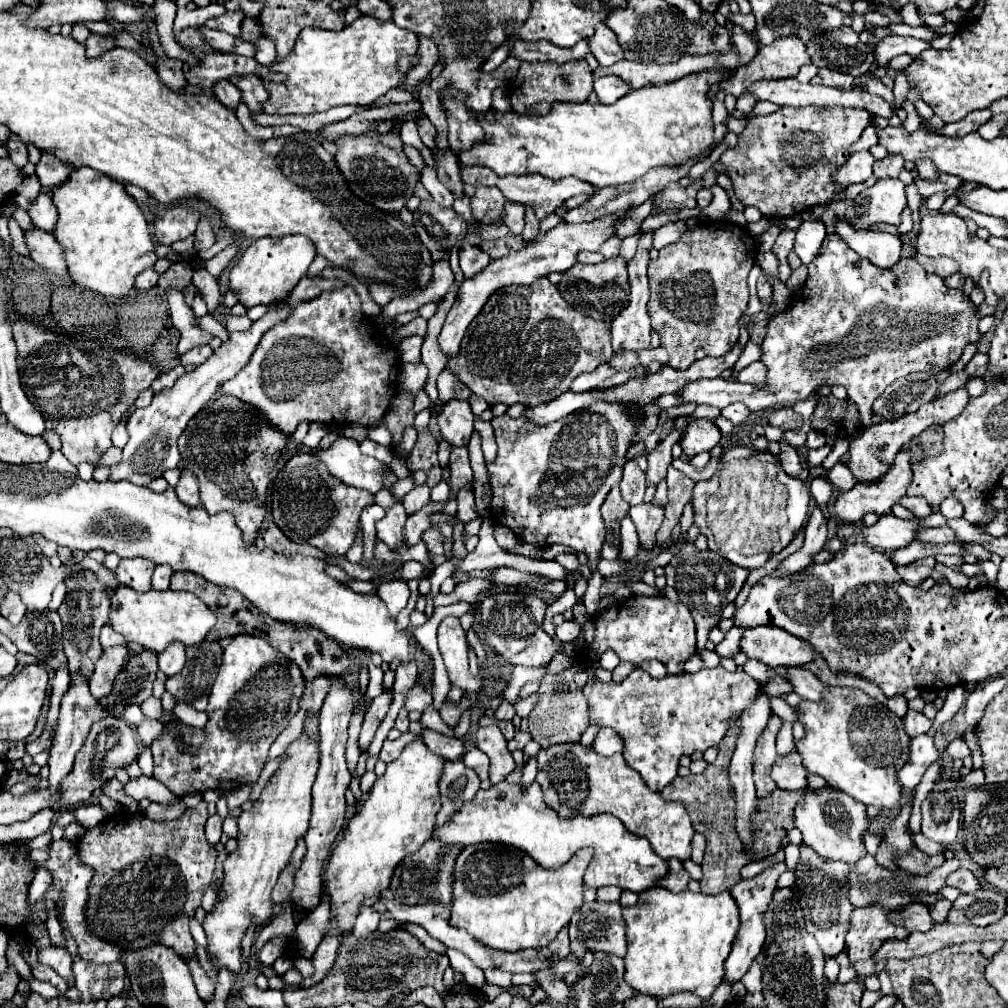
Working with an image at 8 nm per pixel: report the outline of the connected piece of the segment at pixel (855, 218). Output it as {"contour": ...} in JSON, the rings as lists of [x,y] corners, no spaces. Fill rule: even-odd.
{"contour":[[[882,178],[872,188],[866,188],[862,202],[848,208],[846,216],[854,228],[868,228],[874,222],[898,224],[900,212],[906,208],[904,184],[898,178]]]}

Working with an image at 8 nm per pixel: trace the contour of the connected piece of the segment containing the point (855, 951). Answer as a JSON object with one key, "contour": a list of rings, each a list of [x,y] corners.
{"contour":[[[870,904],[862,908],[854,908],[850,918],[850,930],[846,934],[846,948],[850,962],[866,960],[872,952],[884,942],[892,938],[906,938],[910,932],[904,926],[894,926],[888,922],[888,910]]]}

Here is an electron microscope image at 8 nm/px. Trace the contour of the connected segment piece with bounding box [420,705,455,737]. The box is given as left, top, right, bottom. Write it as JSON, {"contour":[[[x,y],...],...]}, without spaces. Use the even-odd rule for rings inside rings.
{"contour":[[[433,705],[423,711],[420,722],[423,727],[433,729],[448,737],[454,737],[454,730],[448,727],[441,719],[438,710]]]}

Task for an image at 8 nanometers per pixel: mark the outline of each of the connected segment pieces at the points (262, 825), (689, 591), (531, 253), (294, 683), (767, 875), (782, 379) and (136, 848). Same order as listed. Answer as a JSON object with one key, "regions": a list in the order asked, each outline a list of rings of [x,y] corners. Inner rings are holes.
{"regions":[[[[300,736],[286,748],[288,758],[280,764],[270,784],[264,786],[258,802],[252,810],[242,812],[238,818],[240,834],[236,852],[228,854],[224,862],[224,892],[226,900],[216,902],[214,910],[206,914],[204,930],[208,936],[208,952],[216,956],[214,970],[218,966],[228,968],[230,972],[240,970],[240,942],[244,938],[246,928],[256,916],[256,924],[262,926],[272,916],[270,892],[278,880],[278,874],[288,864],[296,842],[306,834],[312,806],[312,784],[316,780],[318,770],[318,748],[314,742],[308,742],[306,736]]],[[[686,542],[676,552],[676,556],[670,560],[670,564],[666,566],[668,586],[672,586],[678,592],[680,602],[688,606],[688,610],[690,610],[694,622],[696,622],[698,650],[704,650],[706,648],[710,630],[720,622],[720,616],[714,616],[712,612],[722,610],[722,606],[726,606],[728,602],[732,602],[738,596],[738,592],[740,592],[746,576],[748,576],[748,570],[746,568],[734,566],[732,562],[728,562],[718,552],[712,552],[712,550],[698,552],[694,548],[694,544],[690,544],[690,542]]],[[[618,212],[618,214],[612,214],[612,216],[602,216],[598,220],[582,222],[582,224],[564,224],[564,222],[560,222],[556,228],[548,230],[538,240],[534,240],[526,250],[522,250],[518,254],[510,254],[508,258],[502,258],[502,260],[492,260],[484,272],[476,274],[474,278],[466,278],[464,284],[460,286],[460,290],[458,290],[454,306],[446,314],[442,332],[438,336],[438,346],[444,352],[444,356],[446,358],[456,358],[456,354],[460,354],[460,342],[466,334],[468,324],[476,318],[476,314],[480,312],[480,308],[484,306],[484,302],[488,300],[488,296],[494,290],[500,290],[500,288],[506,288],[506,286],[512,286],[512,284],[526,286],[526,284],[532,284],[536,278],[546,276],[550,272],[566,272],[572,264],[576,264],[576,254],[580,250],[598,252],[600,244],[612,236],[614,222],[620,214],[624,216],[626,212]]],[[[234,636],[230,644],[224,648],[222,666],[218,672],[218,678],[212,686],[210,700],[208,700],[208,724],[204,728],[206,742],[200,748],[186,748],[178,750],[174,744],[174,734],[178,734],[178,728],[174,724],[164,726],[164,734],[152,742],[152,754],[154,754],[154,778],[164,782],[174,794],[188,794],[188,792],[204,792],[210,788],[222,788],[222,790],[234,790],[242,784],[256,782],[268,750],[272,742],[278,738],[278,734],[288,726],[288,722],[298,712],[298,702],[304,692],[304,678],[296,662],[290,658],[284,658],[278,650],[274,650],[266,640],[256,636]]],[[[780,862],[780,864],[772,864],[768,866],[764,872],[760,872],[758,876],[750,878],[750,880],[742,880],[738,882],[736,886],[732,886],[730,894],[732,898],[736,900],[738,908],[740,908],[740,932],[732,944],[732,952],[724,964],[726,968],[726,976],[724,980],[730,980],[730,982],[738,982],[746,970],[750,968],[750,964],[754,962],[754,958],[760,954],[762,946],[764,946],[764,940],[766,940],[766,926],[764,926],[764,914],[768,910],[768,904],[772,900],[772,894],[776,890],[776,880],[780,878],[780,874],[786,870],[786,864]]],[[[828,234],[820,248],[818,258],[808,264],[808,280],[800,294],[790,300],[790,310],[786,314],[772,316],[766,326],[764,342],[760,344],[760,362],[768,368],[768,380],[764,388],[754,388],[735,380],[714,378],[700,380],[682,386],[676,394],[686,404],[706,404],[716,408],[726,408],[732,402],[742,402],[750,410],[766,410],[774,406],[792,406],[798,400],[806,400],[820,386],[840,384],[846,388],[848,398],[856,404],[862,426],[872,426],[872,404],[874,400],[898,378],[912,372],[938,374],[946,366],[952,366],[962,356],[968,344],[978,340],[978,318],[974,316],[974,304],[962,290],[946,290],[944,280],[930,276],[914,258],[902,258],[896,266],[882,270],[872,266],[868,260],[860,258],[838,234]]],[[[200,802],[196,808],[186,808],[180,818],[170,822],[154,822],[144,814],[126,812],[124,818],[114,816],[94,828],[88,828],[78,842],[80,860],[84,866],[94,870],[86,902],[88,930],[106,942],[120,946],[122,950],[144,950],[148,946],[162,944],[176,950],[184,962],[196,960],[196,942],[188,932],[188,922],[194,918],[196,908],[202,906],[202,896],[212,882],[218,856],[216,848],[210,846],[204,836],[206,820],[206,802]]]]}

